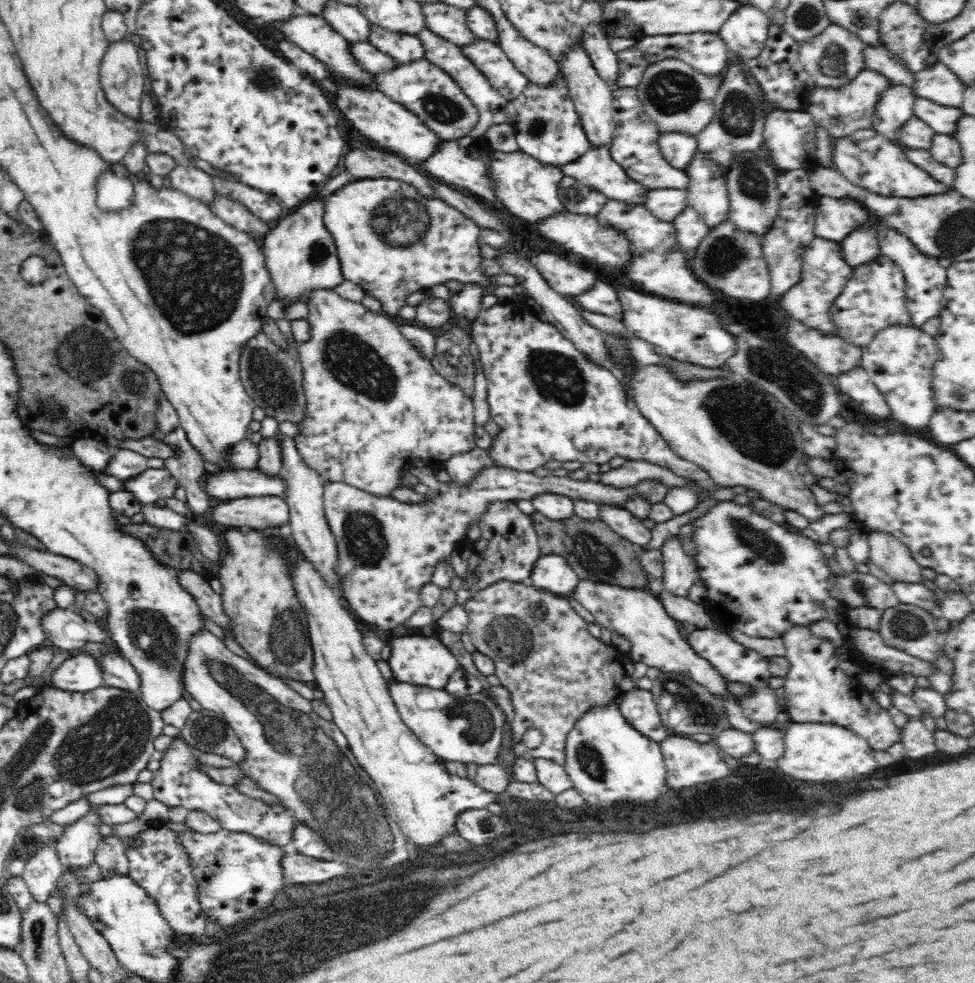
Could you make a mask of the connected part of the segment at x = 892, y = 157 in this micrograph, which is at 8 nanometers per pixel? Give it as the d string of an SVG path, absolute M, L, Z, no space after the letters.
M871 128L858 130L851 135L836 138L832 148L832 164L852 185L872 192L874 195L896 199L936 199L950 195L953 186L935 180L917 164L910 162L905 151L882 138Z

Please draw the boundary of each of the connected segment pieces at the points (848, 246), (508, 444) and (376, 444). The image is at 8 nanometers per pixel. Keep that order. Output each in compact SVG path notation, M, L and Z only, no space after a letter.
M862 228L852 233L841 242L846 261L851 267L860 267L881 258L881 249L873 230Z
M497 305L492 307L492 310L480 310L472 324L472 333L470 334L472 342L477 346L483 373L487 378L487 400L490 412L493 420L500 426L500 434L493 439L492 446L489 448L492 457L498 460L500 466L512 467L513 469L523 470L523 472L532 472L550 460L577 460L579 463L594 462L594 464L601 465L612 460L614 456L622 456L622 458L626 458L628 461L646 459L650 462L662 463L662 465L668 465L678 477L695 476L704 485L711 485L712 478L703 469L695 466L692 462L682 460L677 454L674 454L674 451L667 445L666 439L660 435L654 424L650 423L631 402L622 378L612 372L606 363L598 363L598 360L594 359L594 357L590 357L582 349L576 347L576 343L572 339L568 339L554 324L542 322L540 319L530 324L530 322L524 322L522 318L521 310L515 310L512 307L506 308Z
M320 290L312 292L308 298L304 300L310 307L310 317L307 319L312 326L312 340L310 342L300 343L296 352L301 362L304 375L304 392L306 395L306 409L308 409L308 419L304 420L298 428L302 429L302 436L296 437L298 448L302 451L307 464L314 469L318 469L318 473L322 478L329 482L343 482L350 484L370 495L387 496L390 498L394 494L394 490L398 487L398 470L406 468L406 460L410 458L422 458L422 460L446 460L450 461L456 456L472 452L476 448L476 423L474 420L474 409L472 399L466 396L455 384L447 382L437 370L433 367L433 360L424 355L416 343L408 340L398 326L380 314L372 312L362 305L360 302L343 299L332 290Z

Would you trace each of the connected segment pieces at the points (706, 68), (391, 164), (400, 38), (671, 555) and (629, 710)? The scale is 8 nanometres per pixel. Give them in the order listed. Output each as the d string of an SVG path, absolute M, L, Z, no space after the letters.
M691 32L676 33L671 35L654 35L637 39L638 48L644 53L644 57L652 63L664 59L682 60L692 68L704 72L704 74L722 74L729 66L732 54L727 49L726 43L719 32Z
M371 148L346 149L344 164L355 178L399 178L411 182L423 192L423 198L435 198L432 191L426 185L426 178L407 164L400 156L392 153L384 153Z
M373 25L370 43L401 63L426 59L426 47L418 35L395 33Z
M675 537L666 541L660 549L663 559L660 578L663 592L676 598L686 598L688 589L698 580L690 555L679 547Z
M623 688L624 698L619 705L620 717L642 736L659 743L668 737L654 696L647 690Z

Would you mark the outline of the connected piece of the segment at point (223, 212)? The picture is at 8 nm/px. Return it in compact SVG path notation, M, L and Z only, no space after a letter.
M217 196L210 208L223 222L236 230L252 234L254 238L262 240L271 231L264 220L250 213L242 204L229 200L228 197Z

